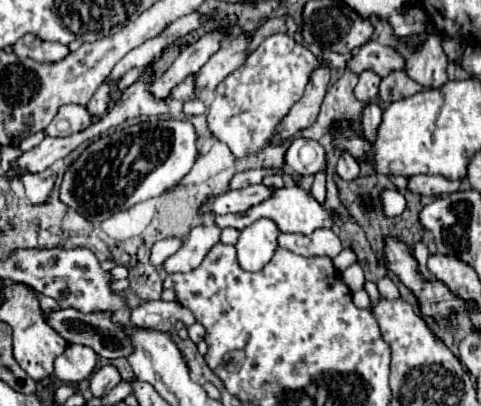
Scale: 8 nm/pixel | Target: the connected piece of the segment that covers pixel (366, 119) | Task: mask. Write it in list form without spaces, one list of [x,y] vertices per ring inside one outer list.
[[[366,103],[364,105],[364,113],[362,113],[362,131],[364,131],[364,137],[366,139],[374,139],[376,137],[376,129],[380,125],[380,115],[382,115],[382,109],[378,107],[378,103]]]

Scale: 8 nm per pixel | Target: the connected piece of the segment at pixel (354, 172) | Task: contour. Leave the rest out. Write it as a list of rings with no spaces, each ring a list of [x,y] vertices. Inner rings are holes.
[[[344,153],[336,165],[336,171],[338,175],[344,179],[344,181],[354,181],[358,175],[360,175],[360,167],[356,163],[356,159],[350,155],[350,153]]]

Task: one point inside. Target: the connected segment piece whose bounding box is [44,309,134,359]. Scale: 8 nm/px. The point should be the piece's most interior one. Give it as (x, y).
(95, 330)

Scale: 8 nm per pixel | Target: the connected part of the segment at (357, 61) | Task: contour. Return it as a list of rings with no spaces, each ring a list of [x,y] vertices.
[[[368,41],[366,45],[362,45],[356,51],[356,55],[348,61],[348,65],[354,73],[374,71],[380,77],[386,77],[392,71],[404,71],[406,69],[404,57],[396,49],[384,47],[378,41]]]

